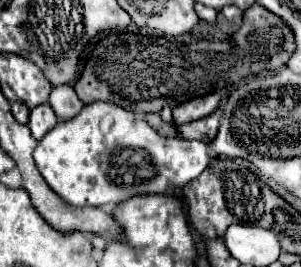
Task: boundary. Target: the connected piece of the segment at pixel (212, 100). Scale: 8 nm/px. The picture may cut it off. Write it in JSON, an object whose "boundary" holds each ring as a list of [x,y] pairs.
{"boundary":[[[209,94],[207,98],[193,98],[191,102],[185,102],[183,106],[173,108],[173,122],[175,124],[187,124],[201,120],[209,114],[213,114],[219,108],[219,94]]]}

